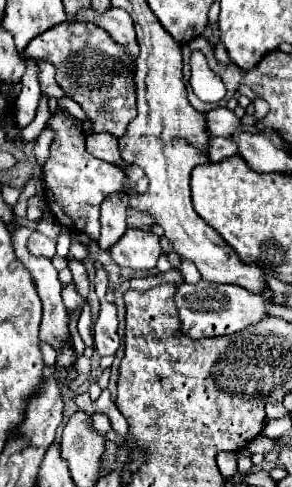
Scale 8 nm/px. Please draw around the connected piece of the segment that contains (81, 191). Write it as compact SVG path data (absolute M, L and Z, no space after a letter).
M61 108L51 115L47 126L53 126L55 140L51 144L51 156L43 164L43 184L47 206L57 222L65 228L87 234L91 240L99 236L99 204L105 196L119 192L125 178L123 170L115 164L99 160L85 150L85 138L81 122Z

